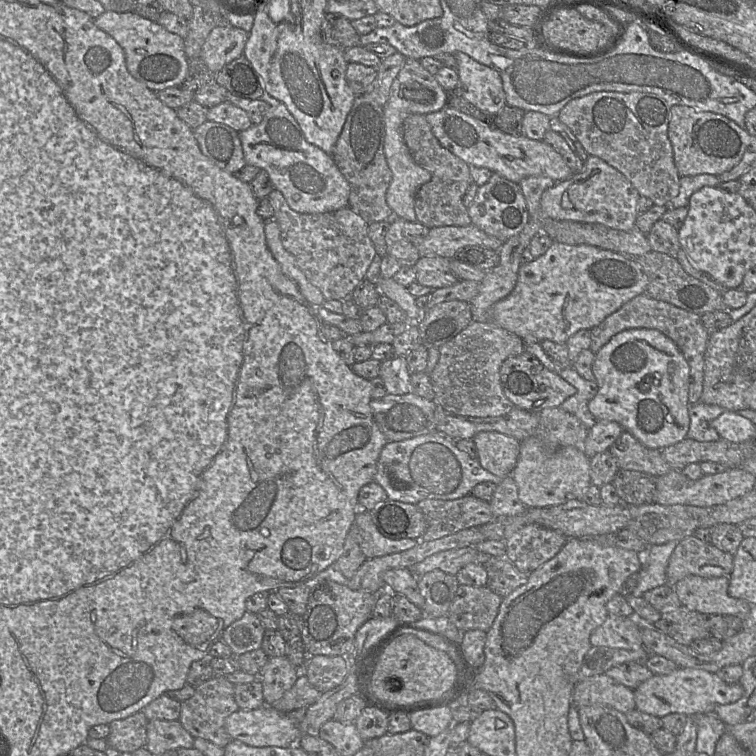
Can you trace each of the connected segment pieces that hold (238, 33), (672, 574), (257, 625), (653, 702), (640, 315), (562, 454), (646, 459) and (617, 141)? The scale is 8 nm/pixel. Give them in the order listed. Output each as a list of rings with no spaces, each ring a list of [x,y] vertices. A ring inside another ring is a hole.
[[[217,26],[209,34],[200,57],[210,72],[217,74],[244,52],[248,32],[233,26]]]
[[[690,535],[678,542],[669,558],[667,584],[674,587],[678,581],[690,575],[729,578],[732,570],[732,554]]]
[[[244,612],[243,616],[230,624],[222,634],[233,656],[261,648],[265,629],[256,613]]]
[[[677,668],[668,675],[654,675],[634,689],[636,709],[659,718],[673,713],[686,716],[713,713],[717,706],[734,703],[743,695],[744,688],[739,682],[727,684],[716,673],[695,668]]]
[[[640,294],[590,330],[590,350],[595,354],[598,353],[613,336],[628,329],[655,329],[669,337],[677,345],[690,367],[689,403],[690,405],[699,403],[703,391],[705,351],[710,335],[702,323],[701,316],[668,302],[656,300],[647,294]]]
[[[531,436],[520,444],[520,455],[511,476],[518,486],[518,495],[527,508],[557,506],[568,500],[581,500],[591,484],[590,458],[573,446],[547,449]]]
[[[623,431],[608,450],[616,458],[619,469],[638,471],[655,477],[672,470],[663,458],[661,449],[643,445],[627,431]]]
[[[600,91],[593,92],[586,96],[575,98],[569,101],[557,114],[557,118],[564,123],[580,142],[585,152],[590,156],[597,156],[606,163],[614,167],[622,173],[627,180],[633,185],[640,196],[650,199],[656,206],[665,206],[669,201],[675,198],[679,193],[680,176],[674,164],[673,149],[668,138],[668,123],[670,119],[670,108],[667,102],[661,97],[644,92],[614,92],[614,91]]]

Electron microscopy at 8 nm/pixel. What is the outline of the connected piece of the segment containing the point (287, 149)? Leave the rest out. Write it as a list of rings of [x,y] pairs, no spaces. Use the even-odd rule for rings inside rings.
[[[282,102],[263,120],[239,132],[246,164],[265,170],[289,207],[299,213],[324,213],[348,207],[350,185],[331,154],[309,143],[293,115]]]

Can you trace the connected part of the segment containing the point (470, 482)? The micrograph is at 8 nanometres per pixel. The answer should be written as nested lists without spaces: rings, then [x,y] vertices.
[[[438,432],[387,442],[380,452],[377,471],[374,475],[374,482],[385,490],[388,499],[412,504],[417,504],[425,499],[454,500],[462,498],[471,494],[473,488],[481,482],[489,481],[499,485],[502,479],[485,470],[478,459],[472,459],[467,453],[459,450],[454,440]]]

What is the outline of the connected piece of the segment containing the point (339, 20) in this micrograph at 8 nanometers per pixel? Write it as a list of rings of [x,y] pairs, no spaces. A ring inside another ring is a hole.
[[[339,14],[325,15],[321,26],[321,37],[324,42],[340,49],[360,46],[360,35],[352,26],[351,21]]]

